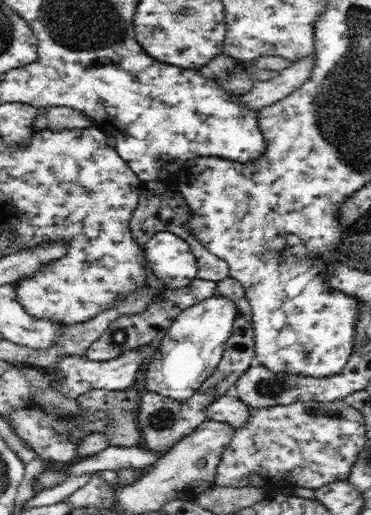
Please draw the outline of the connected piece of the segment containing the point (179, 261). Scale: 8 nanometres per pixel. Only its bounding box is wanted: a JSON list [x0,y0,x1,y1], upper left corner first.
[145,232,197,289]

